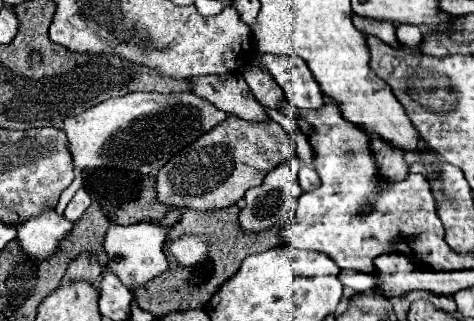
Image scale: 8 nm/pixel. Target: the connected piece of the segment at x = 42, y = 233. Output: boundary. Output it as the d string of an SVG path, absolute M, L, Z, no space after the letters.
M44 210L34 220L26 220L16 226L16 240L24 254L36 260L48 260L60 250L62 240L70 236L72 228L74 224L64 216L58 216L54 210Z

